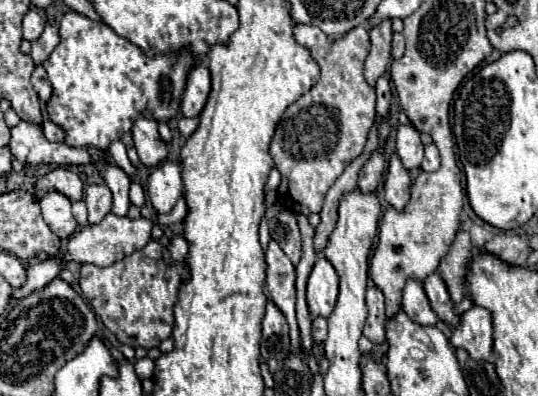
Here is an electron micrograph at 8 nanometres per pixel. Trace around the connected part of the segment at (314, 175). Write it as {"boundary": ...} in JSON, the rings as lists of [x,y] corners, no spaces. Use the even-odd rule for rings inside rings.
{"boundary":[[[296,24],[294,34],[302,46],[308,46],[322,74],[310,92],[284,112],[272,138],[270,154],[282,174],[278,202],[286,210],[312,214],[322,210],[332,182],[364,150],[368,130],[376,118],[376,94],[364,80],[364,60],[370,52],[370,36],[364,26],[356,26],[338,40],[330,40],[312,24]]]}

